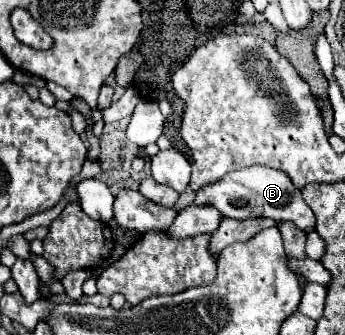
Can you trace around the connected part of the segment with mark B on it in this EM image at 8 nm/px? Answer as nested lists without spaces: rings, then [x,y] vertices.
[[[252,165],[252,167],[224,175],[224,179],[200,189],[196,193],[196,203],[210,203],[224,217],[232,217],[232,219],[270,217],[276,223],[292,221],[306,233],[316,229],[316,217],[314,217],[312,209],[304,203],[300,189],[294,187],[290,177],[284,171],[262,167],[262,165]]]

